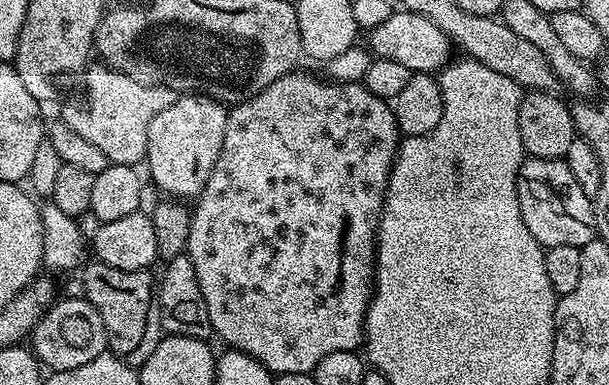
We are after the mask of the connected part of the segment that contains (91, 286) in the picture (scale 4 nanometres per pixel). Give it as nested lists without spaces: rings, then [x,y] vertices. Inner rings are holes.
[[[89,262],[83,268],[84,290],[82,295],[98,309],[99,316],[106,329],[107,350],[125,366],[138,369],[154,353],[159,345],[160,314],[158,313],[158,279],[151,270],[127,271],[113,269],[105,263]]]

